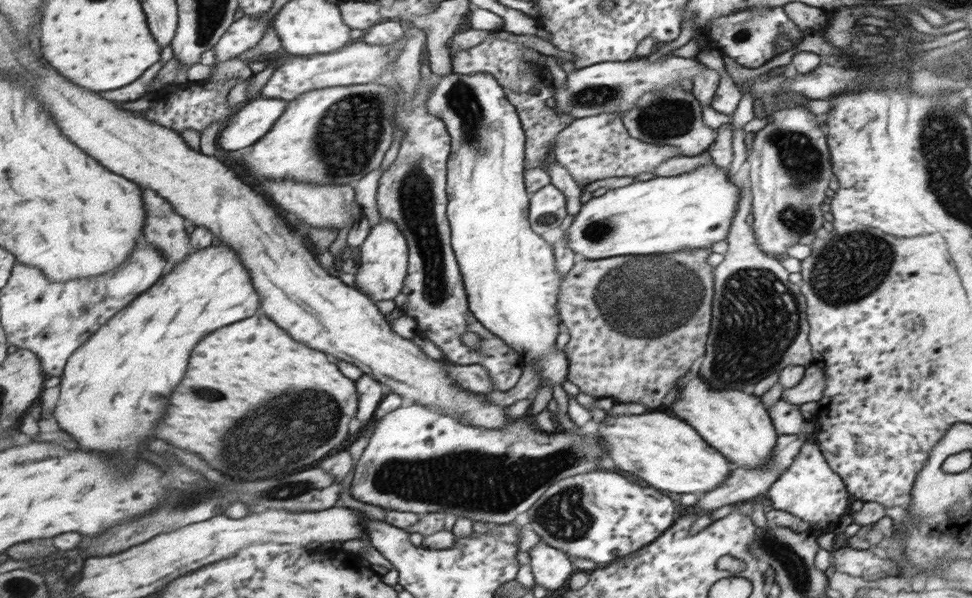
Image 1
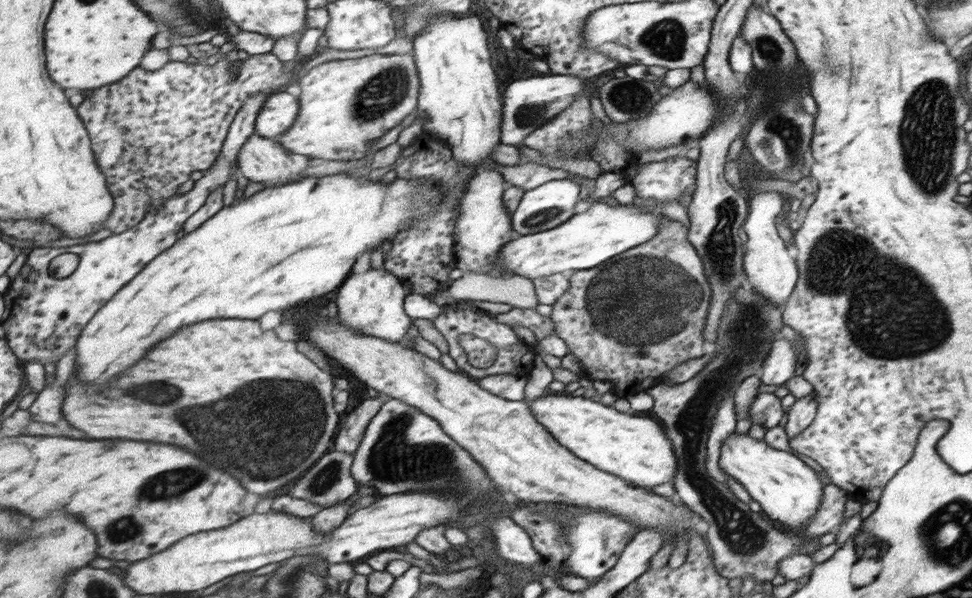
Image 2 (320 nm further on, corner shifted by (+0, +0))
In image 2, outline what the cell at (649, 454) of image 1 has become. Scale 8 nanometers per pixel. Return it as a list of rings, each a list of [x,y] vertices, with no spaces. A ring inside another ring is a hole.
[[[548,394],[527,402],[539,423],[578,458],[593,464],[603,472],[622,478],[627,484],[650,490],[668,482],[673,486],[674,472],[679,461],[671,452],[671,441],[661,426],[639,415],[621,414],[613,407],[583,396]]]

